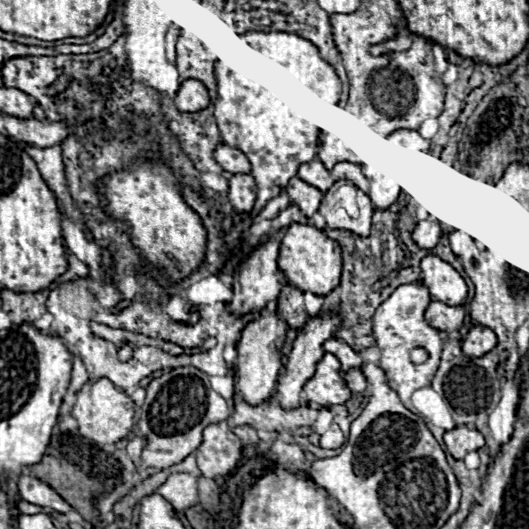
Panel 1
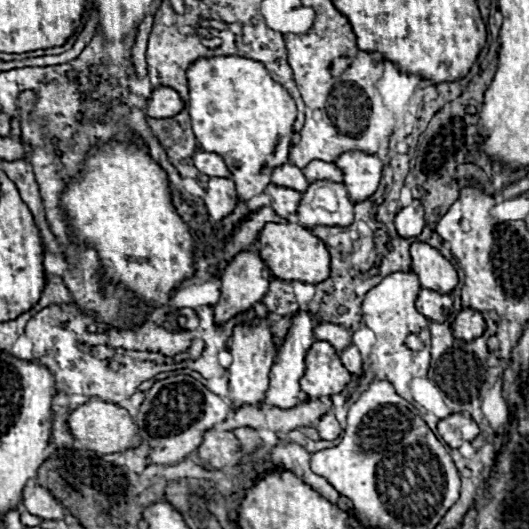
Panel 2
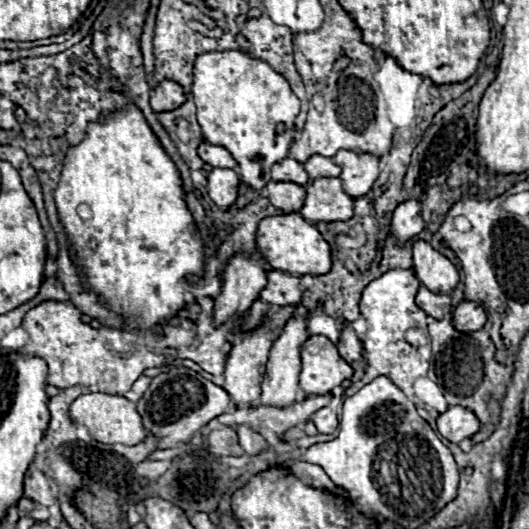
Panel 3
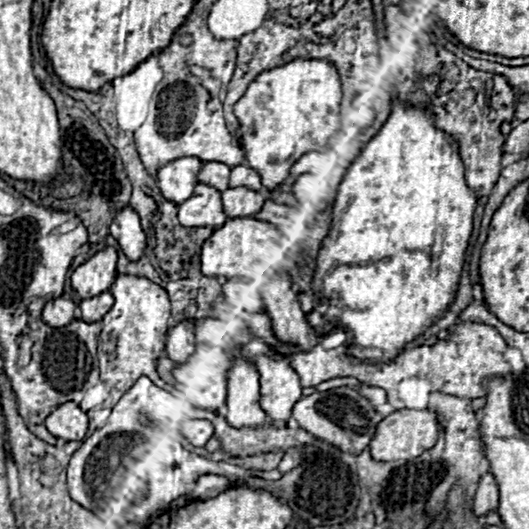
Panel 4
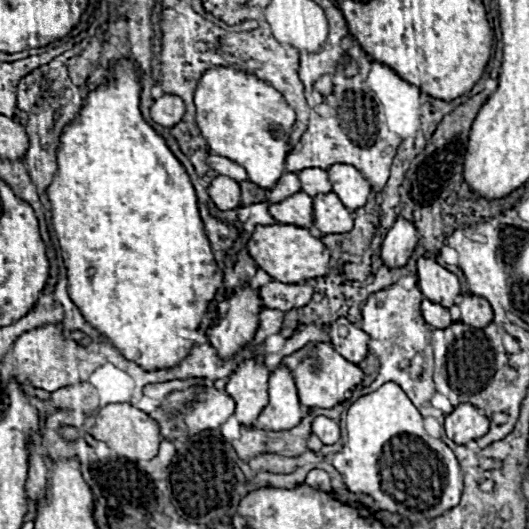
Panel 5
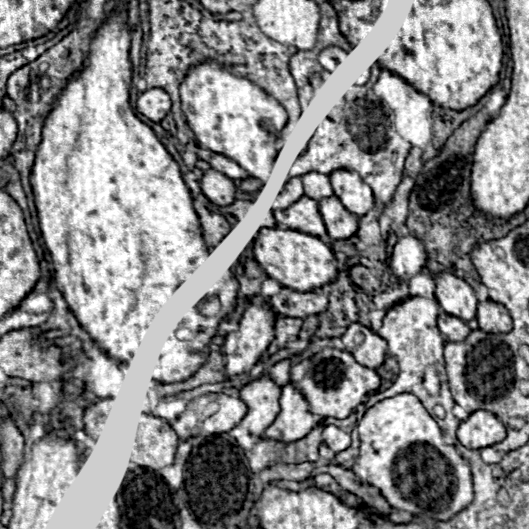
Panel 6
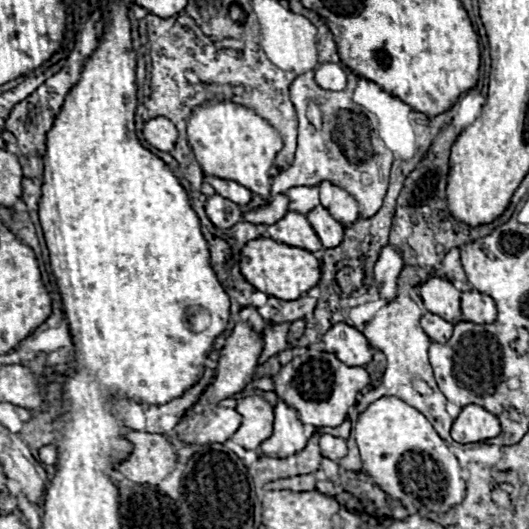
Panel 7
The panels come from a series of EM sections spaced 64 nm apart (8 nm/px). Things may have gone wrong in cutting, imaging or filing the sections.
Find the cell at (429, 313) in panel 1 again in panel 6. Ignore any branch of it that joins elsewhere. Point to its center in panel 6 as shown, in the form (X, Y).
(454, 330)

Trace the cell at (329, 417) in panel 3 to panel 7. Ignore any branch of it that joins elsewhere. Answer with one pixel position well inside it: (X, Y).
(335, 448)

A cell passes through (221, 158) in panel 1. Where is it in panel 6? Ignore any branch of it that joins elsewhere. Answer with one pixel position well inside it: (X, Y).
(221, 163)

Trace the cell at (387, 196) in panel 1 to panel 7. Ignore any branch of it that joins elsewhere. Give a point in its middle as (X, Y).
(344, 208)

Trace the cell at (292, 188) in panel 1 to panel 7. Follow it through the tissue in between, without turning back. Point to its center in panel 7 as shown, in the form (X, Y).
(294, 230)

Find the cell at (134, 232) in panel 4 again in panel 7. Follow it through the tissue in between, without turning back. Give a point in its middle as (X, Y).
(386, 272)

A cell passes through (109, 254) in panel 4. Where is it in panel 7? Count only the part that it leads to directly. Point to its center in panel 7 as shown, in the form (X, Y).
(441, 299)

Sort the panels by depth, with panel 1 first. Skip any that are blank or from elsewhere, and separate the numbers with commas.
1, 2, 3, 4, 5, 6, 7

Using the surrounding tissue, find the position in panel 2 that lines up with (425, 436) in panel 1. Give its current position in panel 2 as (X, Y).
(419, 426)

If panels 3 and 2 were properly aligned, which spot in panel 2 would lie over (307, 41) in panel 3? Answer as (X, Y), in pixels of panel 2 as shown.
(304, 48)

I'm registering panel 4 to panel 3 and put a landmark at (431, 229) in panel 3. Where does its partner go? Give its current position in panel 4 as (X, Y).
(100, 229)

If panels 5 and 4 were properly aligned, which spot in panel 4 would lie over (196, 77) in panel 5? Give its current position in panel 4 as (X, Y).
(335, 73)

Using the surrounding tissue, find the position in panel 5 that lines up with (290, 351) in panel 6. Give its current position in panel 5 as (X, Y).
(276, 343)

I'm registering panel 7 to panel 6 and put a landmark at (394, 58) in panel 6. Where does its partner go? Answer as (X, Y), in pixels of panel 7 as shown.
(370, 62)

